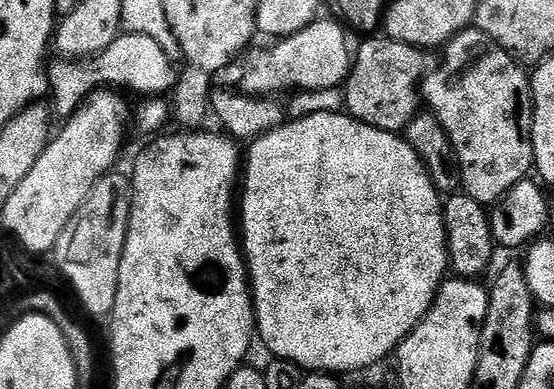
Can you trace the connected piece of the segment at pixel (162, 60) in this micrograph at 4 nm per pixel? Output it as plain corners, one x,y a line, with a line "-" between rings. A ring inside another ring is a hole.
121,33
107,49
98,52
91,59
54,59
46,67
48,85
53,96
60,95
60,115
64,121
94,91
123,89
125,92
137,91
140,97
160,97
165,94
163,91
171,92
178,82
177,64
166,55
158,41
142,37
142,33

